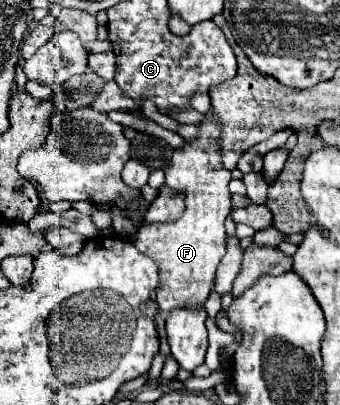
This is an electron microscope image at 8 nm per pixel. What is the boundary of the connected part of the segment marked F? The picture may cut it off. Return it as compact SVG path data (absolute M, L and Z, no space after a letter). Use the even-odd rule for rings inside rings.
M209 111L199 125L199 137L187 143L183 151L173 153L165 183L185 191L187 205L181 219L171 223L143 223L131 237L137 249L159 263L161 283L157 287L157 305L161 313L173 309L201 309L215 285L217 267L227 249L225 219L231 211L231 193L227 189L231 173L223 167L217 151L217 121Z

